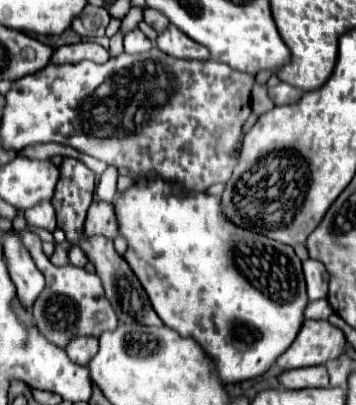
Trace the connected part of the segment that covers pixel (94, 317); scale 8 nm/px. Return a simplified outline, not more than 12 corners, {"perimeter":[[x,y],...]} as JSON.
{"perimeter":[[21,235],[45,289],[31,307],[39,333],[65,349],[117,325],[95,273],[51,265]]}

